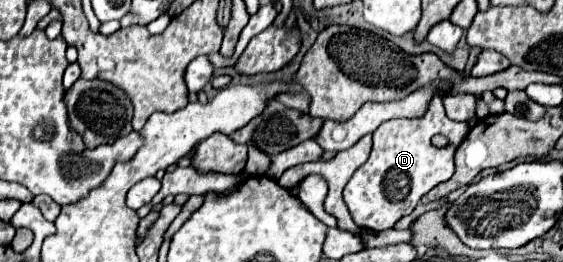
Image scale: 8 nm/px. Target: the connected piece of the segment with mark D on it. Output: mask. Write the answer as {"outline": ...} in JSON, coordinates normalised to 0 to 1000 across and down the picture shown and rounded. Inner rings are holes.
{"outline":[[[771,363],[750,447],[735,454],[696,454],[664,500],[664,561],[654,615],[625,668],[611,714],[611,767],[625,813],[636,866],[657,882],[679,882],[700,866],[700,851],[732,813],[746,752],[767,714],[792,691],[806,660],[806,592],[828,508],[831,469],[803,462],[789,431],[785,363]],[[789,515],[796,531],[792,561],[771,561],[767,523]]]}

